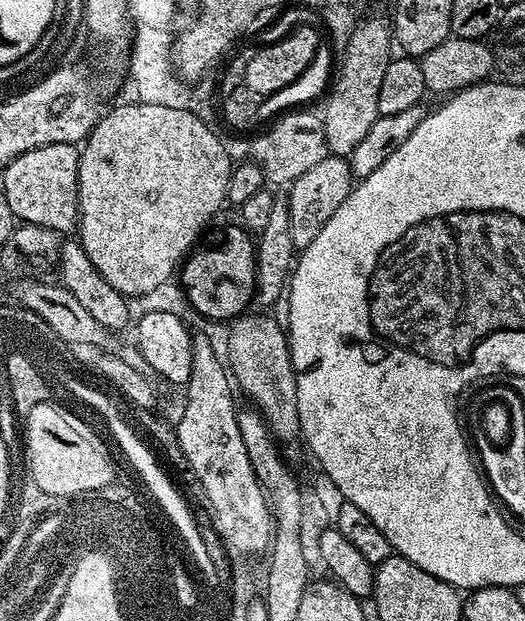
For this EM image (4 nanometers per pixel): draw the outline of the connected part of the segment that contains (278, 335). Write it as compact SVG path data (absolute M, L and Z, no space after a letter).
M268 314L237 317L229 327L226 364L235 385L256 404L255 409L268 422L277 443L287 446L300 436L297 378L289 356L287 333L281 323Z

